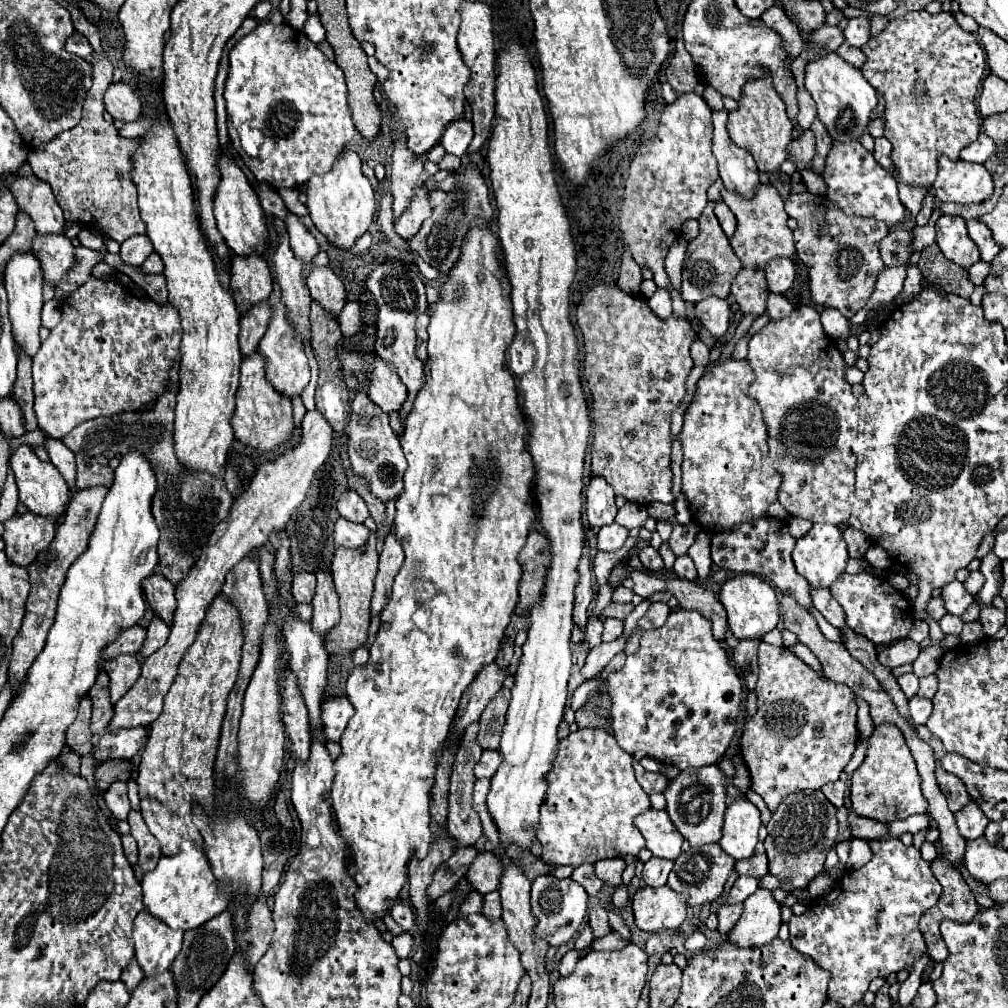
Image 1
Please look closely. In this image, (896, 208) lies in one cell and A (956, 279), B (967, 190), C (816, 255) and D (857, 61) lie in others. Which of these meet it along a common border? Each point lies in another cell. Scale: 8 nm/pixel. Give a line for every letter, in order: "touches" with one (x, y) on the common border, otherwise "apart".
A: apart
B: apart
C: touches (856, 213)
D: apart

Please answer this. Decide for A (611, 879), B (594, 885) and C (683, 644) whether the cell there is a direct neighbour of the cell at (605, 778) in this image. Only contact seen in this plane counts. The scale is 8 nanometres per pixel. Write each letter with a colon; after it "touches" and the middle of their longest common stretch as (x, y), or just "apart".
A: touches (607, 859)
B: touches (584, 864)
C: touches (619, 745)

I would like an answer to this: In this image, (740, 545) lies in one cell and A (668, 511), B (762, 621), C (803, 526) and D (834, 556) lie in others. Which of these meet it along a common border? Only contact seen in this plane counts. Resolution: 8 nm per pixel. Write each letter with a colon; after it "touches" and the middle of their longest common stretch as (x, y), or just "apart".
A: apart
B: touches (759, 577)
C: touches (789, 530)
D: touches (795, 566)

